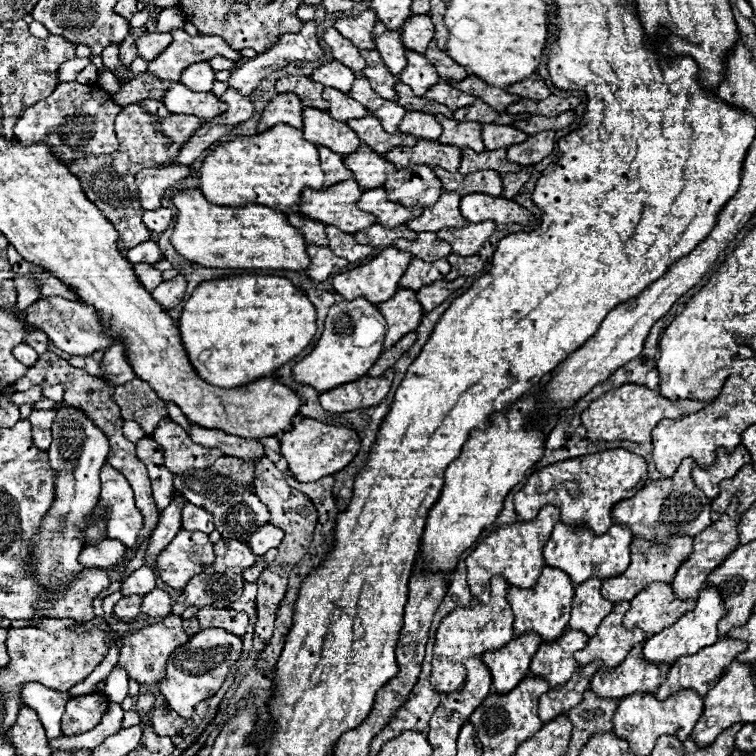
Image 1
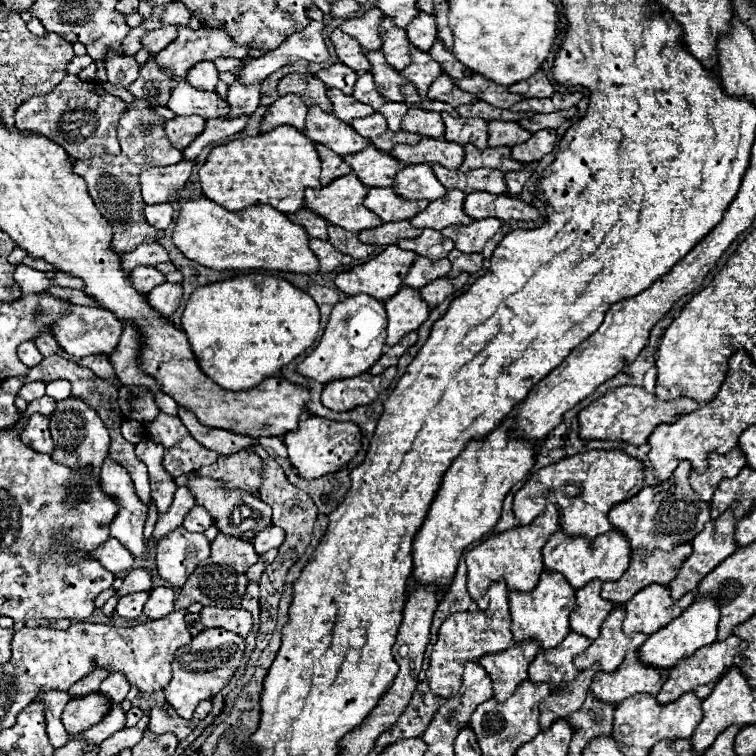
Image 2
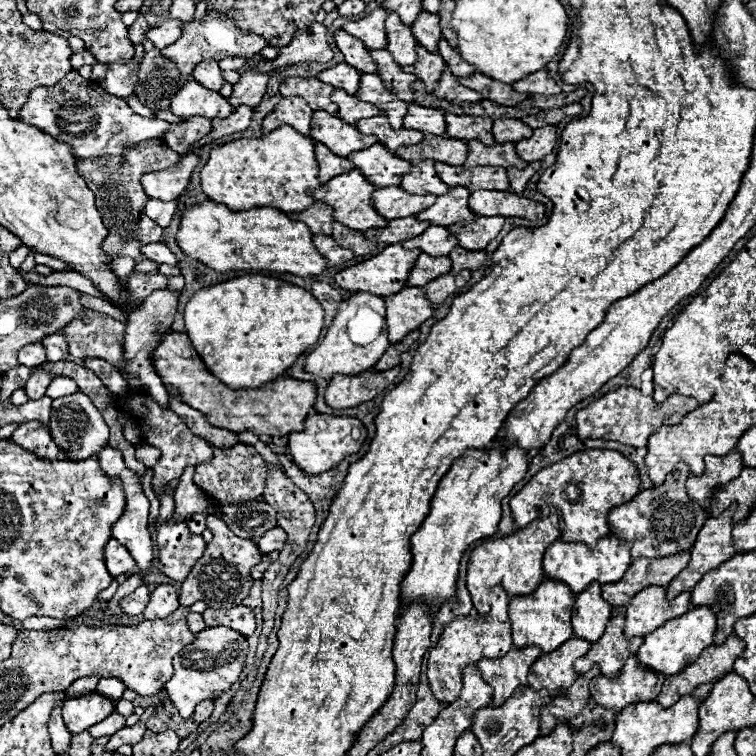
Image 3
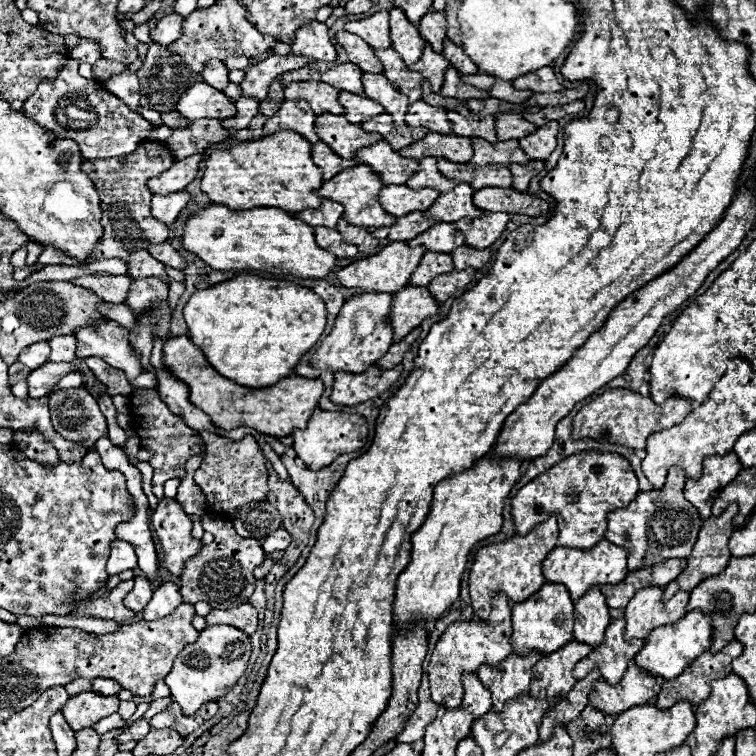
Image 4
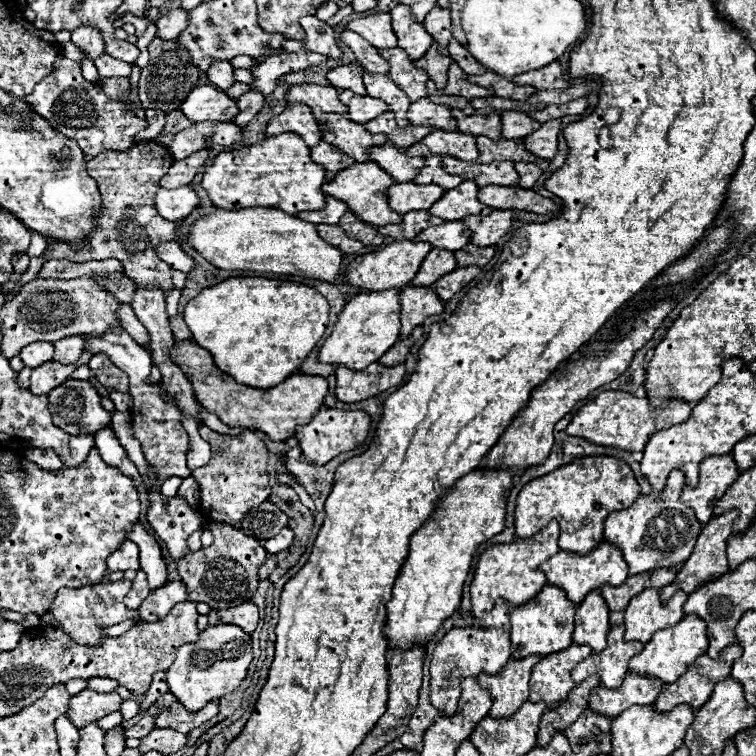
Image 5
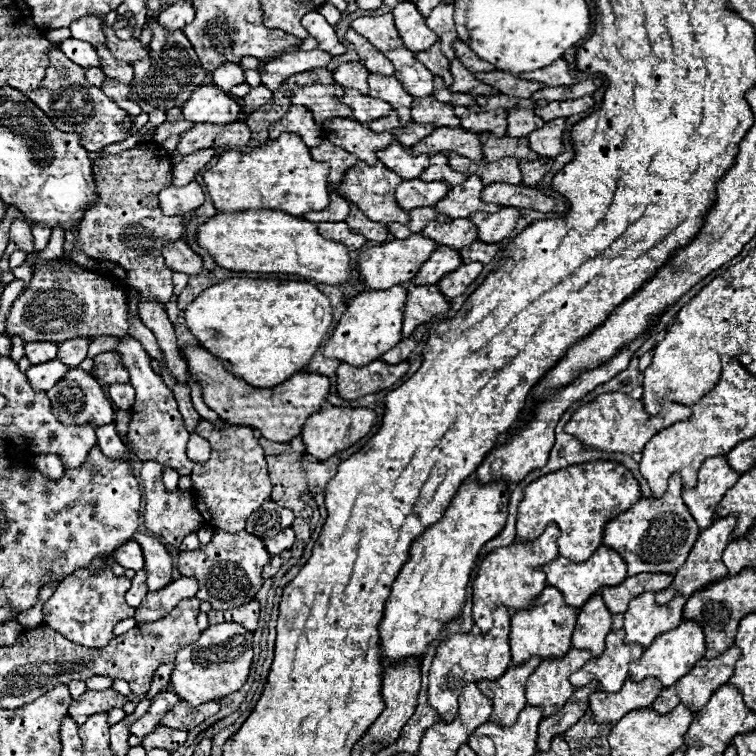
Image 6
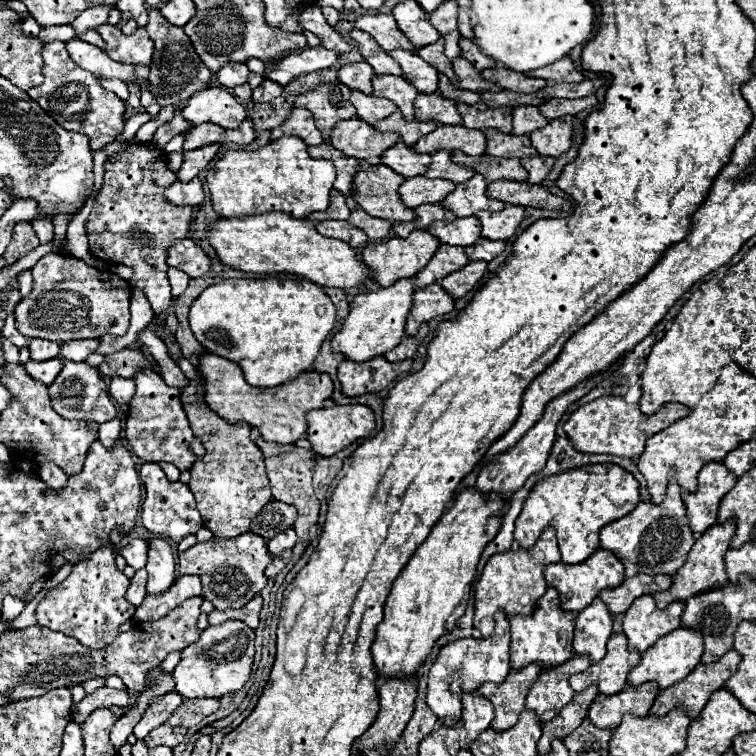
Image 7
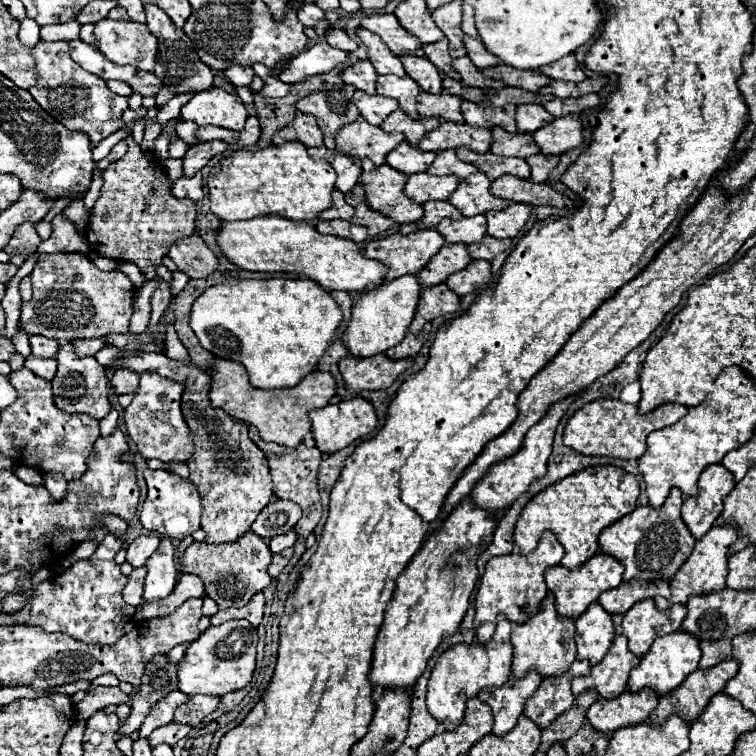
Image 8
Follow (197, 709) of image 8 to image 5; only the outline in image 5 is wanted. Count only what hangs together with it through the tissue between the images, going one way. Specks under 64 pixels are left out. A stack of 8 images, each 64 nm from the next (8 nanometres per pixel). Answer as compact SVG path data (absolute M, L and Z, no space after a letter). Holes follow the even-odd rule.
M170 704L164 712L156 716L156 728L172 728L182 734L190 734L200 724L208 722L212 716L218 714L218 704L206 704L200 712L188 712L180 704Z

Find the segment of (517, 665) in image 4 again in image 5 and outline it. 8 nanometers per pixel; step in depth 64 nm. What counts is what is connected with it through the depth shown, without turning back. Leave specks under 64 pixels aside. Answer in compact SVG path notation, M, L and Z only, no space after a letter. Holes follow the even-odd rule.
M526 656L526 658L510 658L508 664L498 674L486 674L482 672L478 676L478 682L484 690L492 694L492 718L504 718L516 712L526 700L528 700L528 680L532 668L542 660L544 656Z

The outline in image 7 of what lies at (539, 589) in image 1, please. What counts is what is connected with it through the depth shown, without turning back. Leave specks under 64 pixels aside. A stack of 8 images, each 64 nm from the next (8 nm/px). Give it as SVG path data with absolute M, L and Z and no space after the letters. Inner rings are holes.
M548 588L546 594L536 602L536 608L530 616L514 616L512 624L512 668L520 670L532 662L538 662L544 668L560 666L572 656L572 636L574 636L574 618L576 612L564 612L560 608L560 594L554 588Z

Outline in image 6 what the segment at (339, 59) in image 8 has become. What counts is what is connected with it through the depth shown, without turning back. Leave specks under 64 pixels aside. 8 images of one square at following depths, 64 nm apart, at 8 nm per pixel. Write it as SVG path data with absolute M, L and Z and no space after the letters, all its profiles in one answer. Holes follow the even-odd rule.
M318 48L308 50L308 52L296 50L296 52L282 54L282 56L272 58L270 62L260 66L260 84L274 92L284 84L284 80L288 76L326 66L326 64L330 64L330 60L332 60L332 56L328 52L318 50Z

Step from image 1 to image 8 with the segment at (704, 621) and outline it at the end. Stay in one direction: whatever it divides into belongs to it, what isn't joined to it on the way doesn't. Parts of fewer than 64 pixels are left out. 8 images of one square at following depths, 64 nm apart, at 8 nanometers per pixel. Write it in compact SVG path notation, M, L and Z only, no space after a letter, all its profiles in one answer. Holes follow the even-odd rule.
M674 632L674 634L666 634L666 636L658 636L652 644L652 648L648 650L648 654L642 658L642 662L638 664L636 670L630 672L628 678L628 690L630 692L638 692L644 686L654 688L658 694L668 694L670 690L674 690L676 686L680 686L688 674L692 674L698 668L700 662L700 642L688 634L688 632Z

